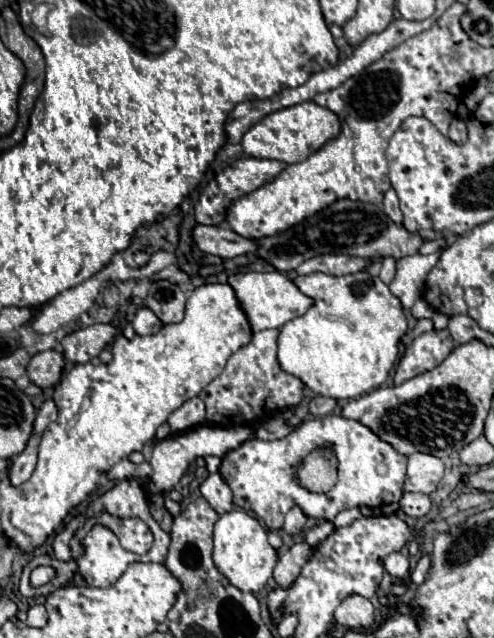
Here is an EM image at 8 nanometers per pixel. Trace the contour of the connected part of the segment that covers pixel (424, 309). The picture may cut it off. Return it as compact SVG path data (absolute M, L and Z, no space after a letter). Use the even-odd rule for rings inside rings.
M419 298L417 302L415 302L415 306L411 308L411 314L419 320L419 318L431 318L433 316L433 308L423 300L423 298Z

